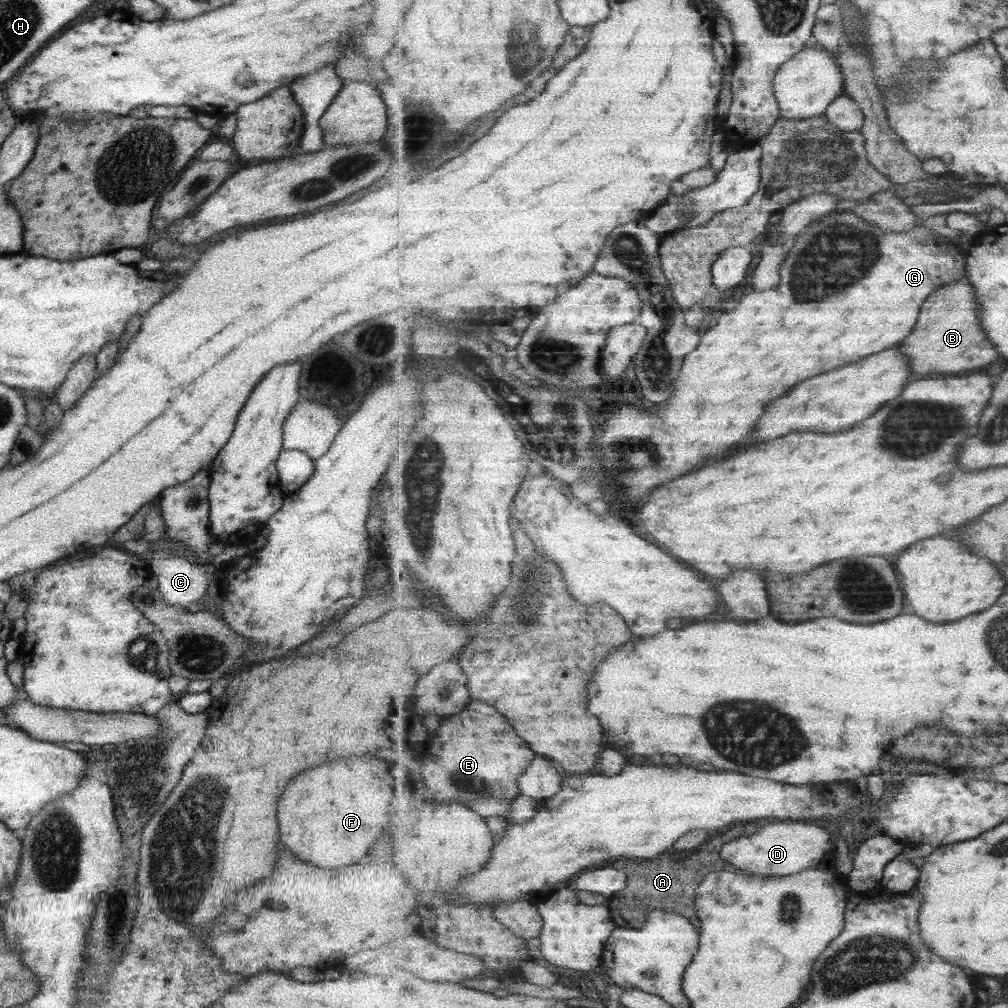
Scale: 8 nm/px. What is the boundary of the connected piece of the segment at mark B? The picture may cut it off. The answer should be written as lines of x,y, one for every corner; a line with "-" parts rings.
969,278
955,280
945,288
939,288
923,308
923,316
917,322
917,328
903,341
903,352
910,360
915,378
919,374
939,372
953,374
969,372
979,366
989,366
999,358
993,342
987,338
981,326
981,312
975,300
975,288

